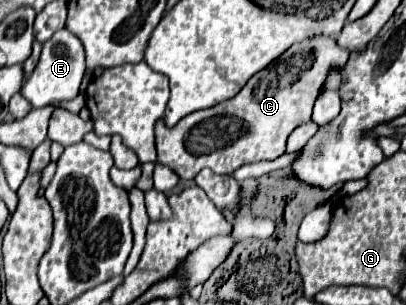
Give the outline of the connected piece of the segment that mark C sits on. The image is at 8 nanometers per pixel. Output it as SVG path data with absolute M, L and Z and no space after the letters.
M313 36L313 40L305 40L301 44L293 44L289 52L283 52L265 72L257 72L249 84L231 100L225 100L209 110L199 110L185 116L173 128L167 128L163 122L155 126L155 140L157 140L157 160L169 166L179 178L193 180L203 168L211 168L215 174L231 174L243 164L259 162L259 160L275 160L285 152L285 144L289 134L311 120L313 104L323 90L323 84L329 76L331 66L345 66L349 58L349 50L341 48L335 38L329 36Z

